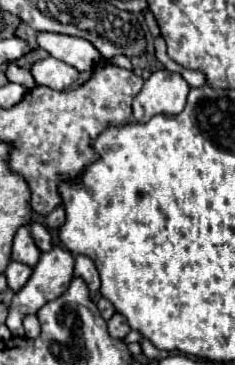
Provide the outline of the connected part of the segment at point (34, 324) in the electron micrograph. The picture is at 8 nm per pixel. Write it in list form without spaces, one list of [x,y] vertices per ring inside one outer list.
[[[27,314],[27,316],[23,318],[23,326],[25,326],[25,336],[27,336],[27,338],[37,338],[39,332],[41,332],[39,320],[37,320],[35,314]]]

